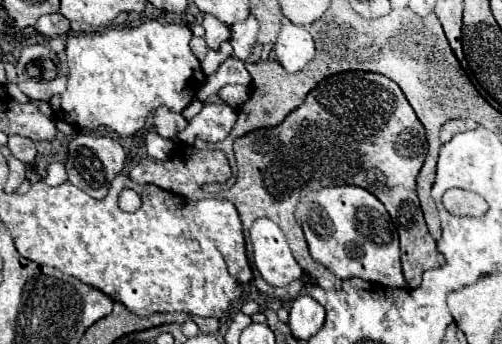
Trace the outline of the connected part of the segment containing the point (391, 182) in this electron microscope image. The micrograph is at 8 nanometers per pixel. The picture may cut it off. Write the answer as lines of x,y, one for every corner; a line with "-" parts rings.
343,72
329,76
327,80
319,82
305,98
305,102
293,110
279,126
275,128
263,128
249,132
233,142
233,152
237,160
237,182
223,192
221,196
235,204
239,216
243,218
243,234
247,238
251,224
257,218
269,218
273,220
281,230
283,236
287,236
291,254
299,262
303,270
307,270
315,282
325,290
339,290
341,280
333,276
325,266
317,264
307,248
305,236
301,226
297,224
293,212
297,206
297,200
303,192
317,190
323,186
341,186
341,184
355,184
371,194
375,194
387,208
391,220
397,224
399,240
401,240
401,264
403,264
403,278
409,284
409,288
417,288
421,284
421,274
431,268
439,268
445,264
445,258
435,246
435,240
429,236
423,212
419,206
419,198
415,192
415,178
423,166
423,160
427,156
427,140
425,140
425,128
415,116
411,104
407,102
401,88
373,72

